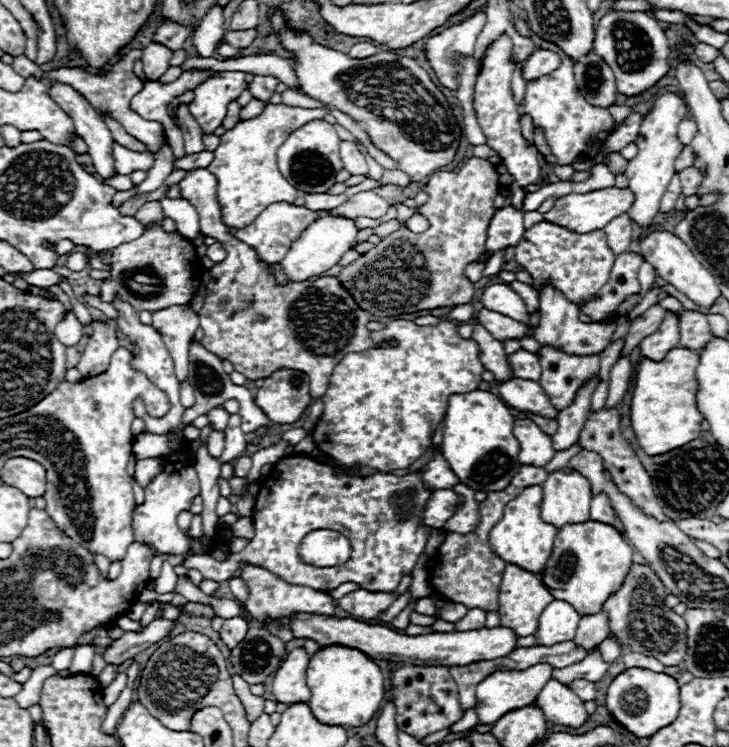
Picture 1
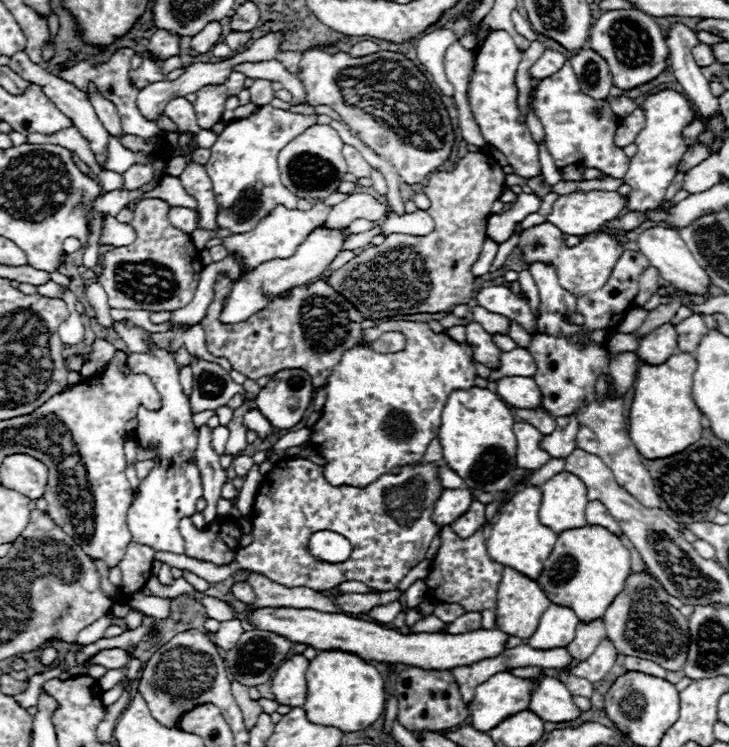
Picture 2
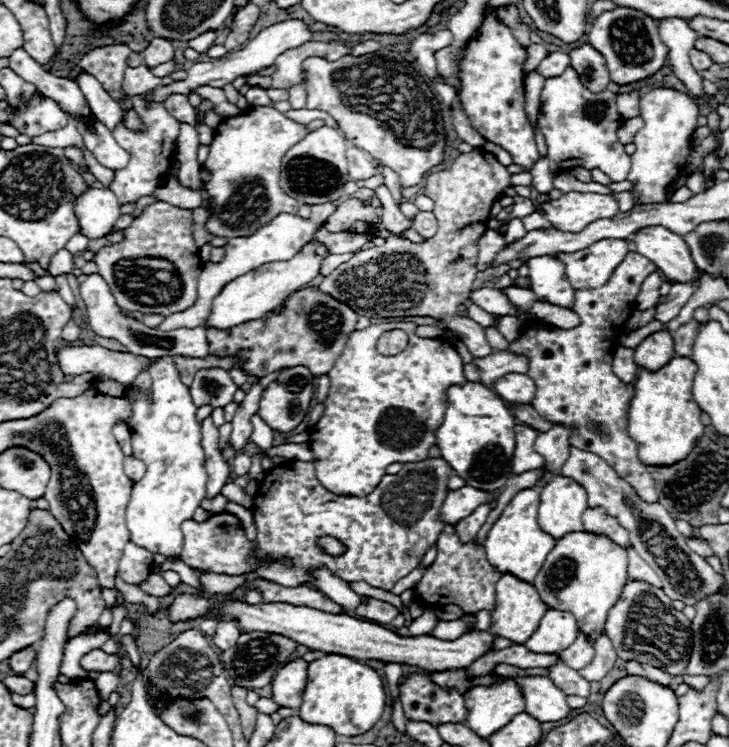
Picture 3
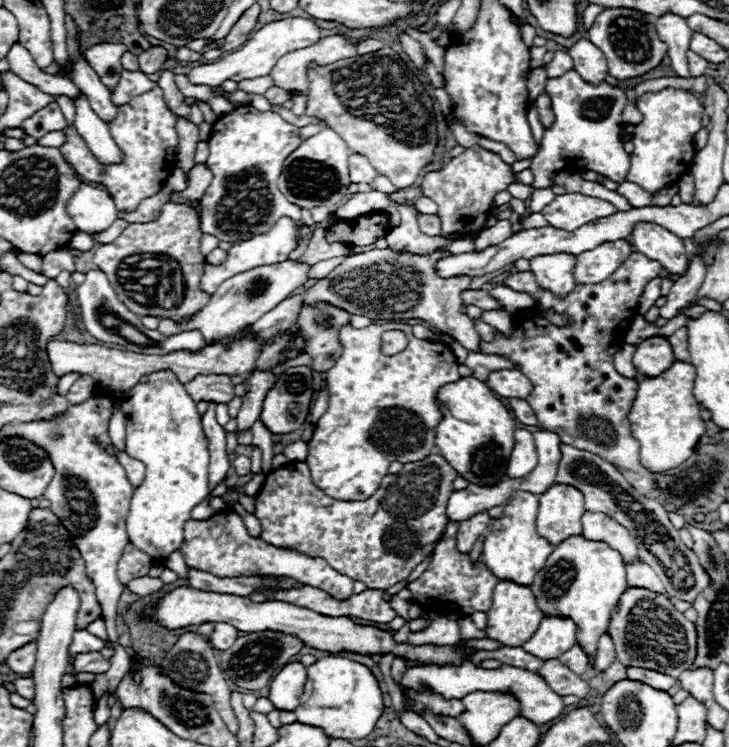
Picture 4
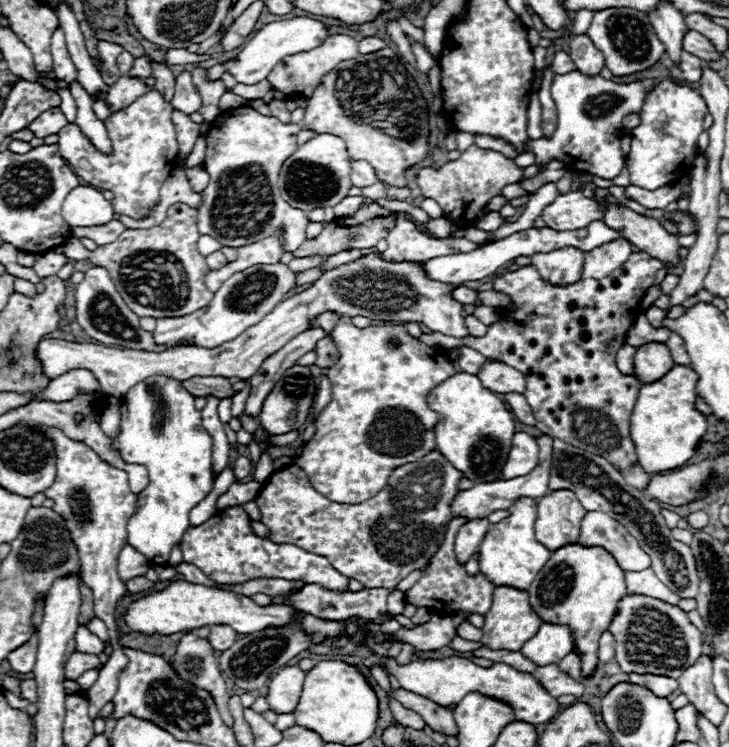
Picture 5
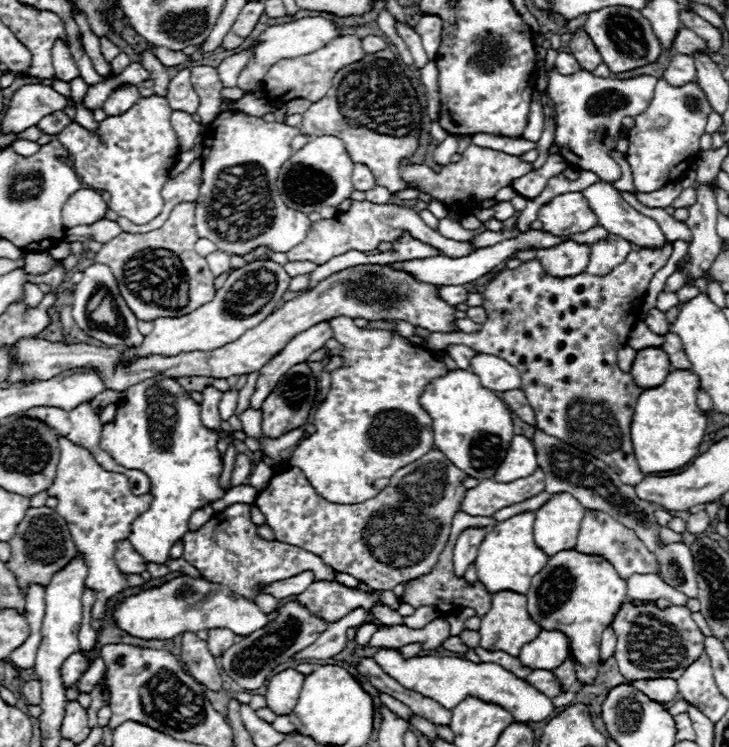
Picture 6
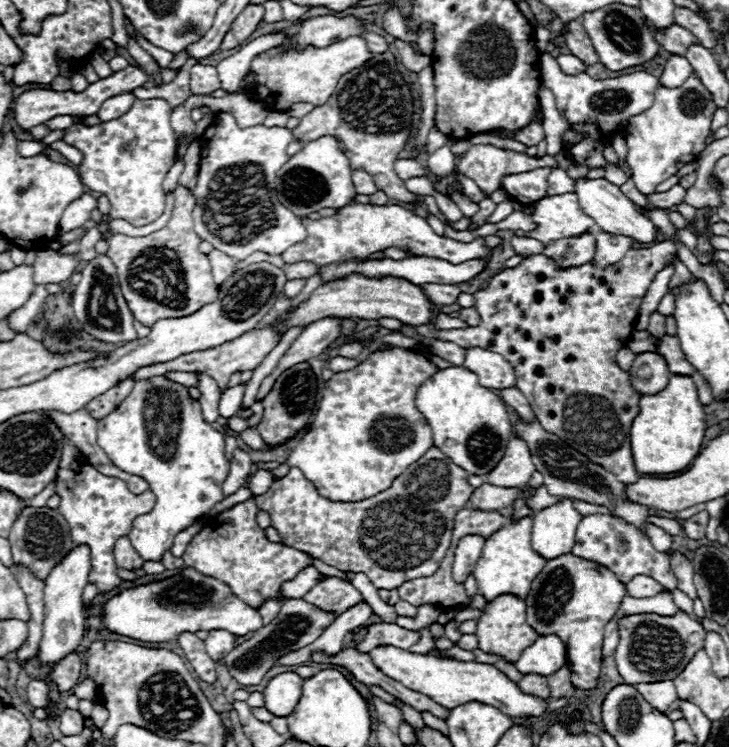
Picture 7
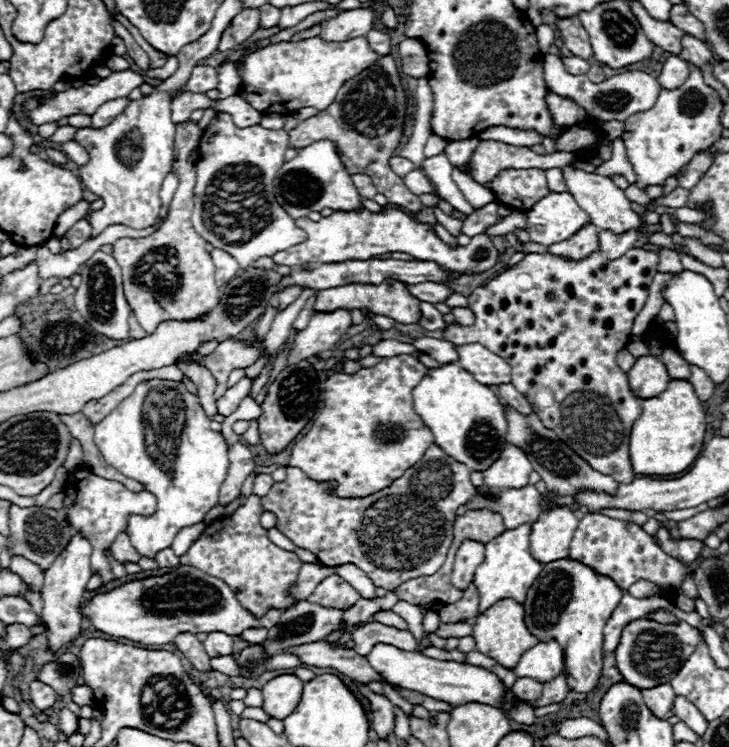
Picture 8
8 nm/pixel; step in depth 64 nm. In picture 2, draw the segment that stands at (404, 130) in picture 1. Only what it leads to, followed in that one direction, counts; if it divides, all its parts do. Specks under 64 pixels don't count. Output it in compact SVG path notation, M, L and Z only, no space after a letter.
M320 48L304 50L298 78L304 84L308 104L312 106L326 104L332 110L336 110L350 126L350 130L360 136L360 140L364 140L378 156L382 156L396 168L402 182L418 184L448 160L456 140L454 128L450 124L450 116L444 108L442 98L438 96L438 92L432 90L430 82L426 80L424 72L420 72L414 66L414 62L408 60L406 56L382 50L376 54L368 54L364 58L352 58L346 52L328 54Z

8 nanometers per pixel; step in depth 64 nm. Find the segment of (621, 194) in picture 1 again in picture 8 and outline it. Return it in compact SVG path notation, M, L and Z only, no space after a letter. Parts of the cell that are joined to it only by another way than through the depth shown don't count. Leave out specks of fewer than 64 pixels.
M550 192L528 210L526 232L532 242L550 246L574 236L588 222L570 192Z

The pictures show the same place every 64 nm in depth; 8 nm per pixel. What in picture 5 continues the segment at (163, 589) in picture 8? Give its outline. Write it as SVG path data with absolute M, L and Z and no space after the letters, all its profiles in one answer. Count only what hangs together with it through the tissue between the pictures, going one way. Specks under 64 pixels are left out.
M178 580L172 582L168 588L164 588L162 592L154 592L146 598L132 602L124 612L124 620L132 630L146 632L146 634L154 634L154 632L174 634L174 632L186 632L202 626L212 626L212 624L228 624L238 634L254 634L268 626L288 626L296 612L298 610L290 604L258 606L248 596L240 596L236 592Z

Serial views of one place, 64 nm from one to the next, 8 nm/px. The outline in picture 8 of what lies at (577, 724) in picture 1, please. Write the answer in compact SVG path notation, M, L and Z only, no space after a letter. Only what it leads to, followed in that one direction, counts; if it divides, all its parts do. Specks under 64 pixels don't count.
M392 644L374 646L372 652L368 654L368 662L390 684L396 684L396 686L406 688L406 690L420 692L420 694L424 694L428 698L434 698L434 700L442 700L450 706L460 706L460 704L466 704L466 702L480 702L480 704L492 704L492 706L508 712L514 702L518 702L518 704L524 702L524 700L516 698L514 692L508 690L504 686L504 682L494 672L490 672L486 668L480 668L480 666L460 664L460 662L454 662L454 660L434 660L434 658L428 658L420 652L404 652L396 646L392 646Z

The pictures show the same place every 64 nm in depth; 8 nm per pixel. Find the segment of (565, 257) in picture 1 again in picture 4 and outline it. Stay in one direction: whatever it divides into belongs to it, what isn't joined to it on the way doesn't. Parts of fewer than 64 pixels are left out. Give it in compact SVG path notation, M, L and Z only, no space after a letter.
M626 240L606 242L576 256L574 280L576 284L600 284L610 278L610 274L628 258L630 244Z

